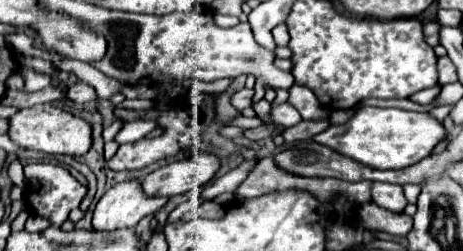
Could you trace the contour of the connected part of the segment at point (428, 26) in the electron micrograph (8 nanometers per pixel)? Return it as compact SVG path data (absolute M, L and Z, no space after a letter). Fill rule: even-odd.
M437 21L425 23L425 39L431 47L439 45L439 29L441 29L441 23L437 23Z

